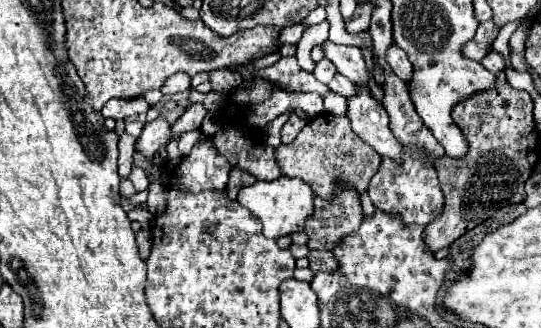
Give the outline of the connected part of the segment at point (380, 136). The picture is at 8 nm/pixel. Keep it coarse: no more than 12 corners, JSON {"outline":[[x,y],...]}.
{"outline":[[368,85],[348,97],[352,131],[378,155],[400,161],[388,113]]}

